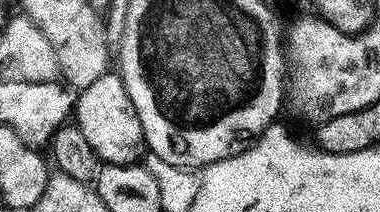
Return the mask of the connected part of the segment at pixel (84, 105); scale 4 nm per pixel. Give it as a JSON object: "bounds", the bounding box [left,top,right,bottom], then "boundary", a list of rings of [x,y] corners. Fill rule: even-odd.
{"bounds":[77,74,147,165],"boundary":[[[108,74],[93,86],[82,89],[77,96],[77,126],[85,139],[97,150],[104,165],[138,165],[145,156],[147,136],[143,132],[141,118],[129,98],[122,75]]]}

